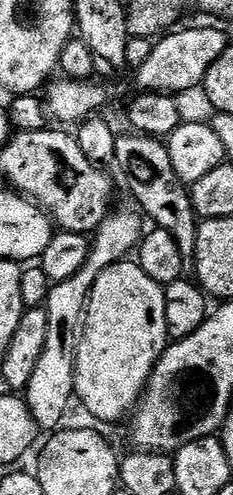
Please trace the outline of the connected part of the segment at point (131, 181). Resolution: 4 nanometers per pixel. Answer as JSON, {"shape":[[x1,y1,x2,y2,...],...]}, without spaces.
{"shape":[[142,134,128,135,118,135,115,140,111,164,112,167,117,167,116,175,119,180,119,175,121,175,126,190,138,200,136,203,139,205,140,211,148,219,150,216,156,227,167,230,167,234,171,234,171,238,175,238,175,246,179,246,181,257,187,262,192,261,195,254,199,217,189,197,190,189,181,181,179,174,175,174,175,170,171,166,169,149,158,137]]}

